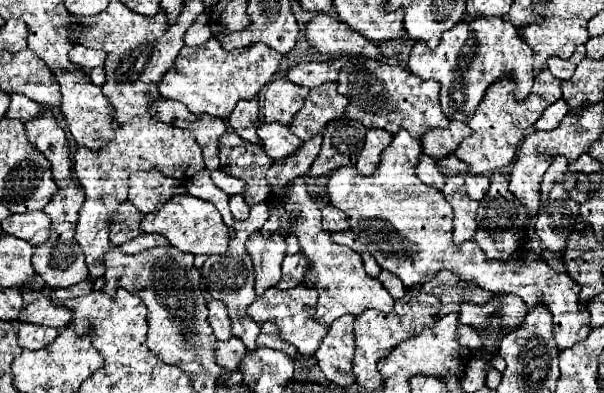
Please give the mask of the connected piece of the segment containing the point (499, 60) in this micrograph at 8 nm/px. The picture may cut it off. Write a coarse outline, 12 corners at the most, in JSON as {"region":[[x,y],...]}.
{"region":[[500,17],[458,23],[408,69],[442,85],[448,119],[468,123],[504,77],[534,85],[532,49]]}

